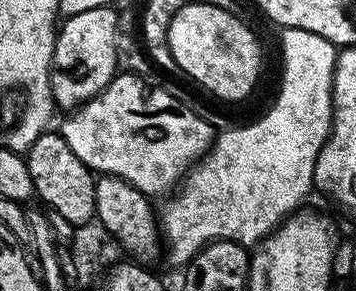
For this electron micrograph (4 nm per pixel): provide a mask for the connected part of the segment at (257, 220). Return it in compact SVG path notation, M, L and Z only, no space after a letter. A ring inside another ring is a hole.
M283 29L282 34L282 87L278 90L278 99L274 102L274 107L267 112L263 118L258 118L255 122L250 122L247 126L234 126L231 130L226 130L215 137L211 147L194 163L189 174L182 179L180 185L165 199L166 207L160 210L160 230L164 235L164 242L170 245L170 258L174 262L189 263L202 251L203 246L210 242L239 242L241 246L247 248L257 247L259 242L263 242L272 231L277 230L295 210L303 205L302 202L309 196L314 187L314 169L316 168L316 156L320 148L326 142L326 137L330 134L330 122L334 118L334 61L338 59L338 50L324 36L316 36L312 32L303 30Z

